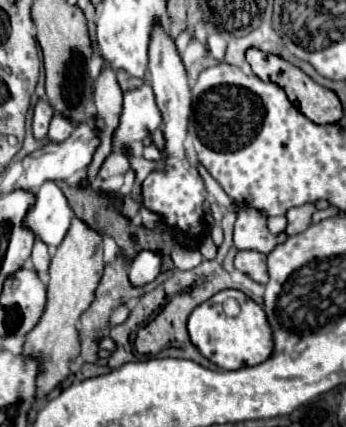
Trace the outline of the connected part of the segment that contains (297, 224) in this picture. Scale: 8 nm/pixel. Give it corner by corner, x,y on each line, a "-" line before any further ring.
304,204
304,206
298,206
298,208
290,208
286,212
286,218
288,218
288,226
286,226
286,234
288,236
294,236
298,232
304,232
310,224
312,224
312,214
314,214
316,206
314,204

